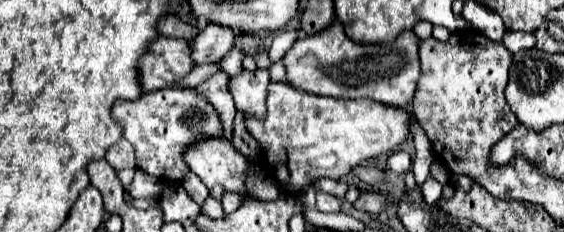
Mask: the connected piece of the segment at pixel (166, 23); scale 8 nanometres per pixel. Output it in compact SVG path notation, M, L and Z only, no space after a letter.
M167 16L165 20L161 20L159 24L159 34L163 36L175 36L175 38L185 38L185 40L193 40L199 30L183 20L179 20L179 16Z

